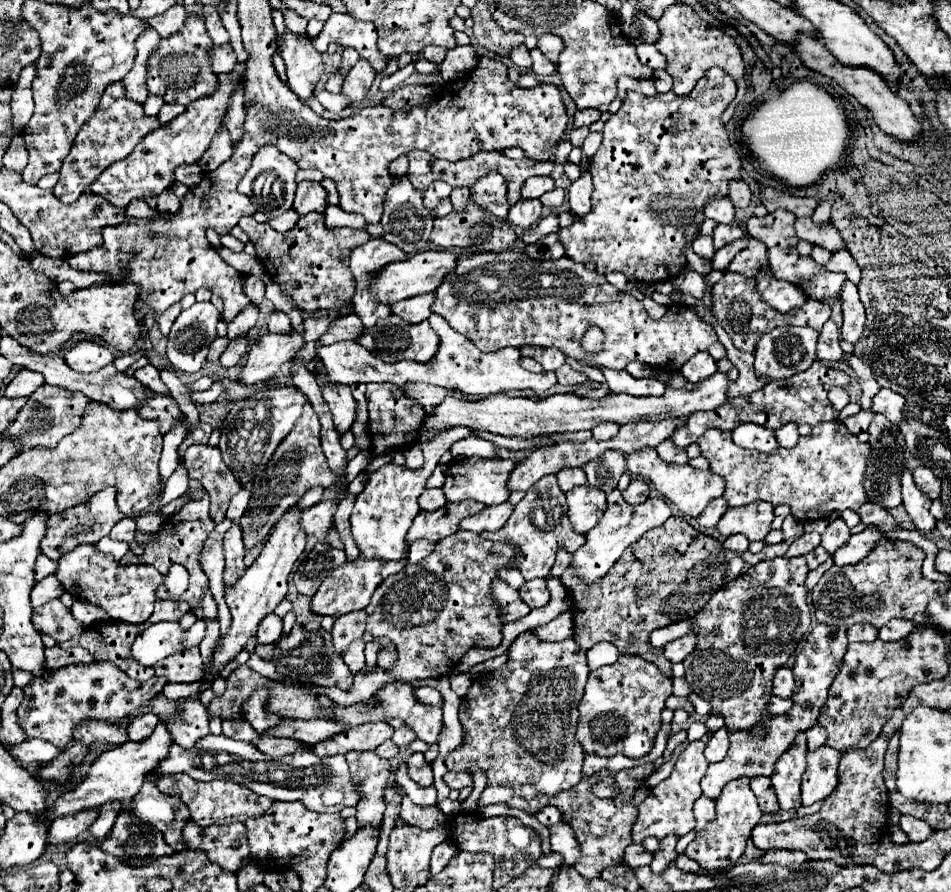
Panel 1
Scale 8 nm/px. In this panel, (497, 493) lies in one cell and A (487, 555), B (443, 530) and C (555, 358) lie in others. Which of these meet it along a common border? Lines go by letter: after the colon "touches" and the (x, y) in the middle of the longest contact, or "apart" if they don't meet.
A: apart
B: touches (470, 499)
C: apart

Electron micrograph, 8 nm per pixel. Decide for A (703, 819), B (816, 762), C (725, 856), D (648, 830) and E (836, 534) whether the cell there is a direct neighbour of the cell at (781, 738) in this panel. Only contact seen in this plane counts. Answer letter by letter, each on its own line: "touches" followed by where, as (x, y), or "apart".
A: touches (708, 797)
B: apart
C: touches (729, 781)
D: touches (702, 778)
E: apart

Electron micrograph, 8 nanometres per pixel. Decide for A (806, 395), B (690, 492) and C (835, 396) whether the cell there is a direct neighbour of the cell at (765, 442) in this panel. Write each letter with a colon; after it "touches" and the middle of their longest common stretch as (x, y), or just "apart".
A: touches (755, 423)
B: apart
C: apart

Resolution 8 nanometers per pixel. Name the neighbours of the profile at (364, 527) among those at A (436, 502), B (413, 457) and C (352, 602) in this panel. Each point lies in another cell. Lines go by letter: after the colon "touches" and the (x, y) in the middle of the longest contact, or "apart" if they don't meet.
A: touches (417, 499)
B: touches (423, 460)
C: touches (382, 558)

